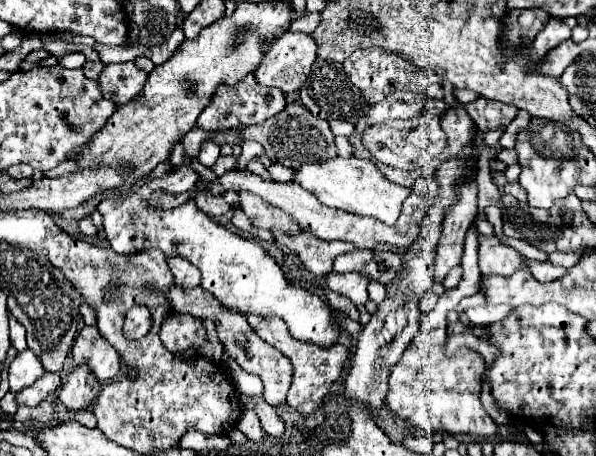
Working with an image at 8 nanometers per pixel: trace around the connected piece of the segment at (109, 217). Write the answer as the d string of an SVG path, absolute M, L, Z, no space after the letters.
M176 166L170 176L162 180L152 180L126 198L104 198L98 204L98 210L104 216L104 232L112 250L130 256L144 248L158 248L166 254L166 258L182 256L202 272L200 286L214 294L226 308L234 308L242 314L258 314L264 318L282 318L288 324L292 338L300 342L310 342L322 348L330 348L332 344L336 344L340 332L344 330L344 326L340 324L342 312L334 310L318 294L304 290L302 286L294 286L284 276L276 260L268 256L258 242L250 242L230 232L228 228L212 222L196 208L194 200L188 200L174 210L148 206L148 198L154 190L180 194L194 188L196 182L198 174L194 170L186 166Z

